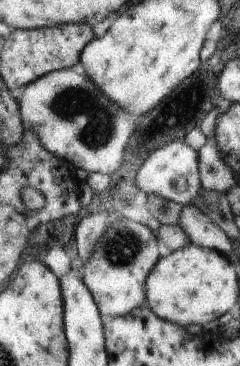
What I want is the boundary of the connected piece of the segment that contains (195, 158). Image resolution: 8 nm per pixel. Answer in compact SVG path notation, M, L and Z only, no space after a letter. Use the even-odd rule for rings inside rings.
M186 138L171 141L150 154L137 171L135 184L147 196L157 195L183 206L192 204L202 187L199 157L198 151L186 142Z

